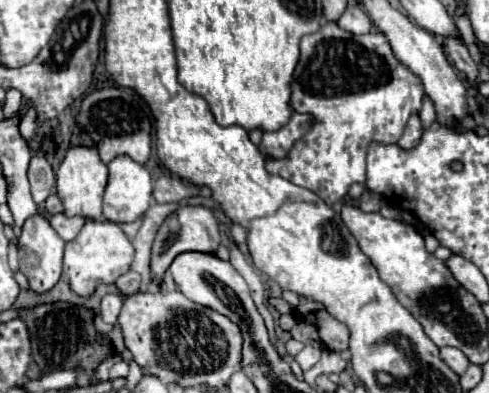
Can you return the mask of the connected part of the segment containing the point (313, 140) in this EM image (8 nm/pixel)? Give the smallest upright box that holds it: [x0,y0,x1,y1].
[265,21,425,207]

